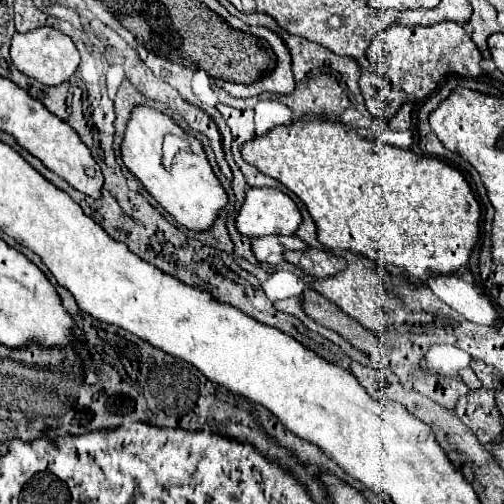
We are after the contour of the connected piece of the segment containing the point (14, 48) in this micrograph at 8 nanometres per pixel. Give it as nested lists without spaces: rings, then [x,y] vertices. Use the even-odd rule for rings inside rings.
[[[43,26],[43,28],[29,30],[25,34],[17,32],[13,36],[13,40],[11,40],[11,60],[29,78],[33,78],[41,84],[47,84],[47,86],[57,86],[57,84],[67,82],[73,76],[73,72],[77,70],[79,50],[67,34],[63,34],[55,28]]]

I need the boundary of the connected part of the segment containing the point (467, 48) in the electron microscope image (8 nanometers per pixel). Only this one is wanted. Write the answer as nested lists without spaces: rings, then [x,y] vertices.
[[[439,22],[415,28],[391,26],[379,32],[369,46],[367,60],[369,70],[359,80],[367,110],[379,118],[393,118],[405,102],[425,100],[449,74],[477,78],[483,56],[461,24]]]

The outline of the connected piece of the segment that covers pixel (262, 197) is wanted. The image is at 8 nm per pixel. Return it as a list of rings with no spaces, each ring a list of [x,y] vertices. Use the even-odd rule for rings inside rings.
[[[249,188],[237,216],[237,230],[243,236],[295,234],[301,212],[295,202],[277,188]]]

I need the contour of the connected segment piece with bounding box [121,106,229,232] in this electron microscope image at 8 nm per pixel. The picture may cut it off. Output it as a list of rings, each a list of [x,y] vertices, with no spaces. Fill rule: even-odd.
[[[137,106],[131,112],[131,120],[125,130],[125,138],[121,144],[121,154],[125,166],[141,180],[145,190],[185,228],[193,232],[205,232],[213,226],[213,222],[219,218],[221,210],[227,206],[229,196],[223,190],[221,182],[211,170],[211,164],[207,162],[207,156],[203,152],[201,142],[185,134],[173,118],[167,114],[161,114],[159,110],[153,110],[149,106]],[[167,134],[175,134],[183,140],[187,140],[189,150],[179,152],[171,168],[165,168],[163,164],[163,140]]]

